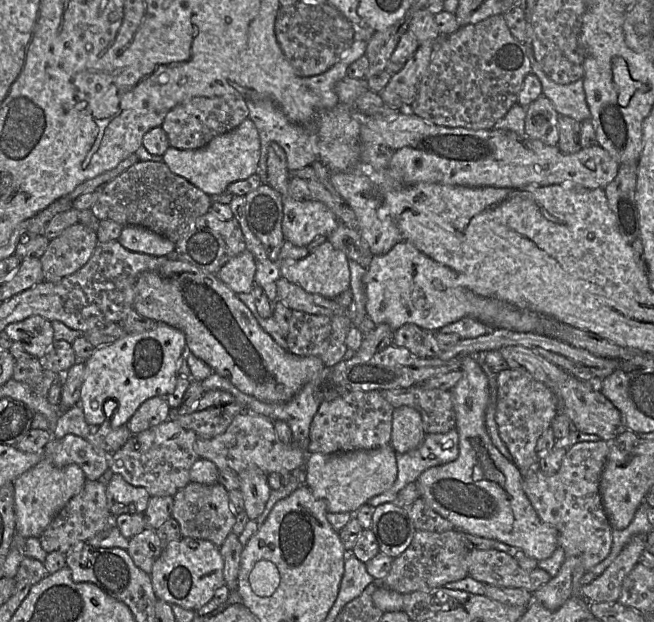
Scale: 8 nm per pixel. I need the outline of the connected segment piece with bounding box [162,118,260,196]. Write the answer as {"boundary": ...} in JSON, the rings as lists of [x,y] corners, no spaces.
{"boundary":[[[249,118],[237,128],[216,136],[202,148],[177,149],[170,146],[162,155],[162,161],[173,173],[185,178],[209,196],[221,194],[231,183],[245,180],[257,173],[259,160],[259,133]]]}

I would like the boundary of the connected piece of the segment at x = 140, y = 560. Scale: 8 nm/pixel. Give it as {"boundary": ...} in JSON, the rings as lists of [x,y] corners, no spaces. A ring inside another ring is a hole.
{"boundary":[[[146,527],[142,532],[129,539],[127,552],[135,565],[144,572],[151,574],[153,564],[159,558],[164,547],[155,530]]]}

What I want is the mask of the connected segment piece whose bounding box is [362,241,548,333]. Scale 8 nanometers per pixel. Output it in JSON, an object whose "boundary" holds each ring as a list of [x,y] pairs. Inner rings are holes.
{"boundary":[[[407,241],[397,243],[384,255],[374,256],[362,281],[367,315],[376,325],[386,323],[394,331],[404,324],[415,324],[436,333],[448,324],[471,317],[494,329],[536,333],[540,317],[548,317],[475,294],[460,284],[454,270],[434,261]]]}

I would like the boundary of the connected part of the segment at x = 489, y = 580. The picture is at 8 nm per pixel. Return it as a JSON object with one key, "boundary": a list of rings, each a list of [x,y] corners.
{"boundary":[[[471,549],[468,553],[468,575],[484,584],[523,588],[532,593],[552,578],[540,568],[532,571],[522,569],[511,554],[495,549]]]}

